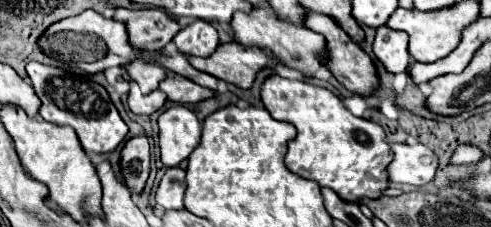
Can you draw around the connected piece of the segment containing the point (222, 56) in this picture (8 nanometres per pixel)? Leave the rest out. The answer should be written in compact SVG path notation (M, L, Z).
M239 42L219 44L217 50L205 58L197 58L197 56L195 58L185 56L185 58L189 60L193 68L207 72L219 80L231 82L239 88L249 88L255 74L263 66L277 64L269 52L259 50L259 48L247 48Z

